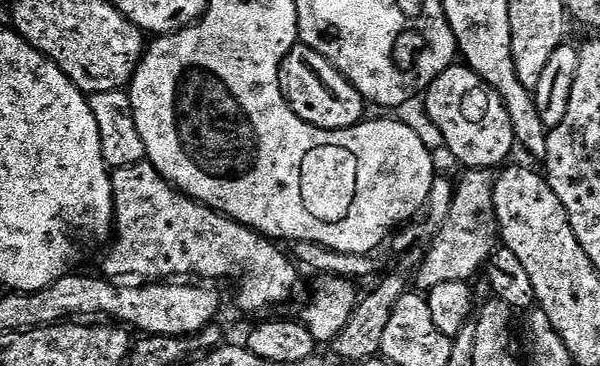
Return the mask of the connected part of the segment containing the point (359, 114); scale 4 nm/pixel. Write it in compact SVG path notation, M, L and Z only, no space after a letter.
M297 42L288 52L281 68L288 105L303 121L319 129L347 129L361 123L366 116L366 101L357 88L328 59L312 47Z

